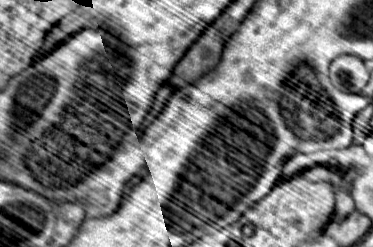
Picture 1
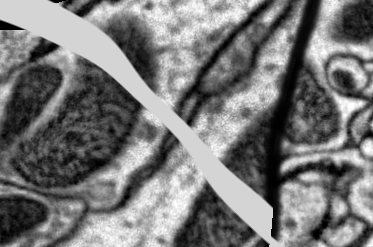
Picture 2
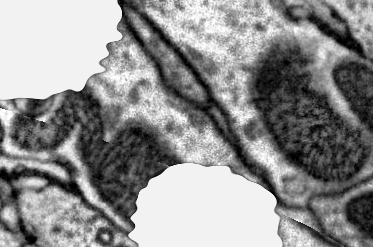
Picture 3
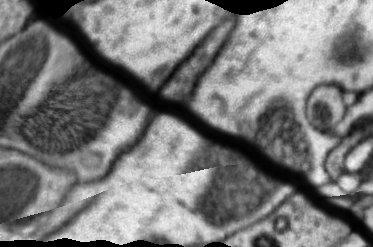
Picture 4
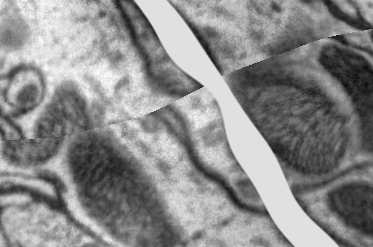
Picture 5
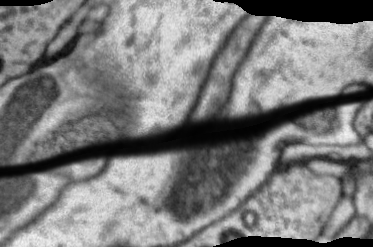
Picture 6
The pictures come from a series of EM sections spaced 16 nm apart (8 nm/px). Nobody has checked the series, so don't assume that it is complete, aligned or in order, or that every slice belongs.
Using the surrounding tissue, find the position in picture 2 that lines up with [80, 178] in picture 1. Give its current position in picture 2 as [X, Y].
[79, 176]

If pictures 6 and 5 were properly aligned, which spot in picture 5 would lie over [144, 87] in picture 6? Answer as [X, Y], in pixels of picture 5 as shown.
[265, 42]

